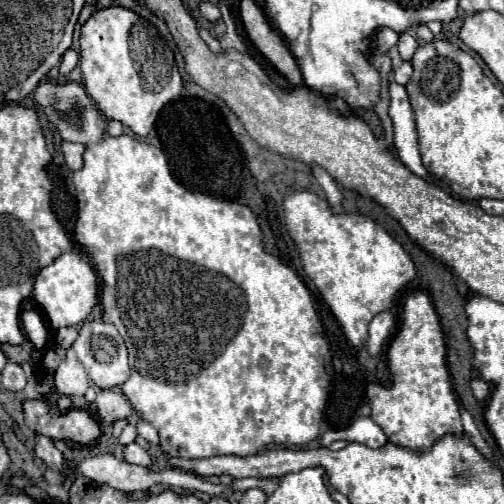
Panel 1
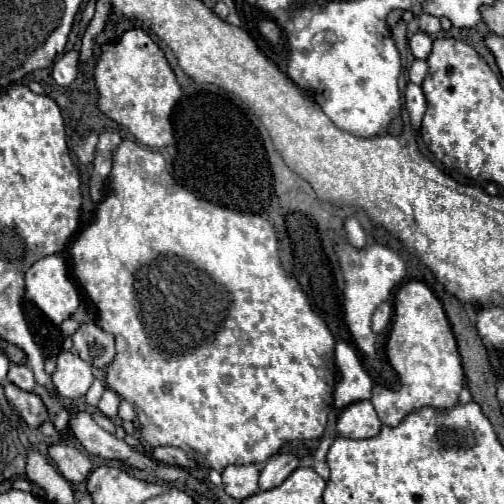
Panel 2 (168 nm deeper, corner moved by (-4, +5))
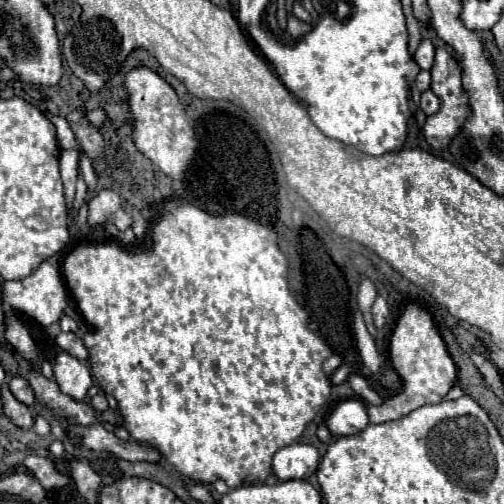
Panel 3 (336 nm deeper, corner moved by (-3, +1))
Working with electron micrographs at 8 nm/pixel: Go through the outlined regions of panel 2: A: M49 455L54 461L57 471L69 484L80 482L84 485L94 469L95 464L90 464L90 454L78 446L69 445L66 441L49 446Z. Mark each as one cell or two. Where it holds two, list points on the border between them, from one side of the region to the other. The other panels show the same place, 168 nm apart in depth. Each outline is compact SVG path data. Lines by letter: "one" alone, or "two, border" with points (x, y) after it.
A: one

